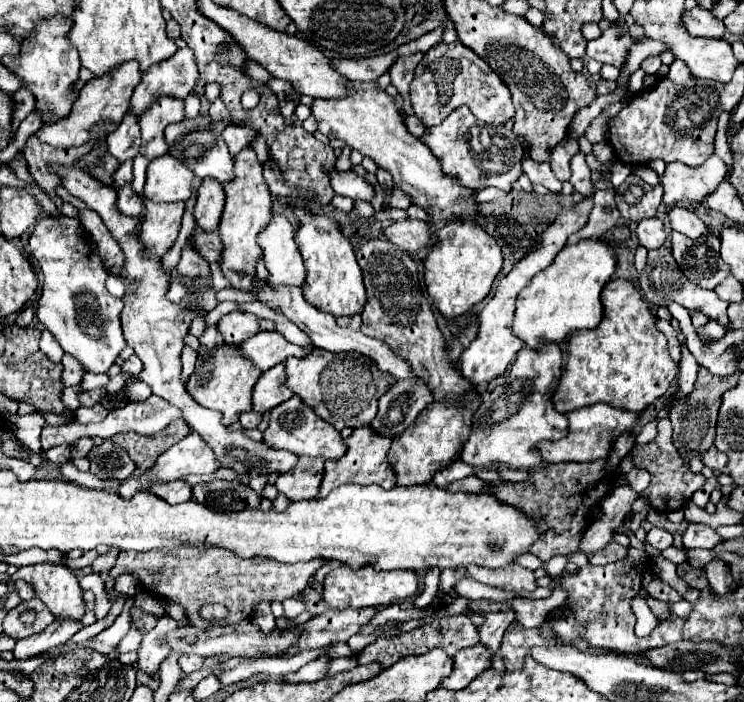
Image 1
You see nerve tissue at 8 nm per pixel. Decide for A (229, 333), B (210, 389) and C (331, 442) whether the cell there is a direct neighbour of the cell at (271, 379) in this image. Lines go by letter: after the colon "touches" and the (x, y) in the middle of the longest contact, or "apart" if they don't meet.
A: apart
B: touches (252, 391)
C: touches (281, 402)

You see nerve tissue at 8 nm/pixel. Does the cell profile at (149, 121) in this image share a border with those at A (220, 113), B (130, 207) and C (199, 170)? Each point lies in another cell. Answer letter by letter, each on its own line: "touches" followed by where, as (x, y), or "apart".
A: apart
B: touches (136, 193)
C: touches (164, 133)

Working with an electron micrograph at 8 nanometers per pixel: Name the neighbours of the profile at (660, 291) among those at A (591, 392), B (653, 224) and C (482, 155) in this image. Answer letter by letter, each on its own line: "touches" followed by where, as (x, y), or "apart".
A: touches (643, 297)
B: touches (656, 248)
C: apart

